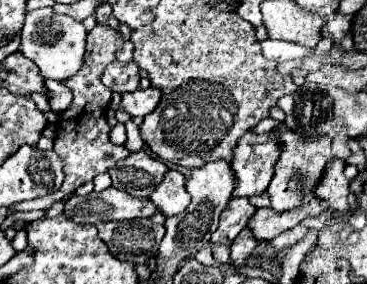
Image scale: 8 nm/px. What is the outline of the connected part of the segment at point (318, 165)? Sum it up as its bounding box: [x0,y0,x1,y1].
[268,122,350,212]

